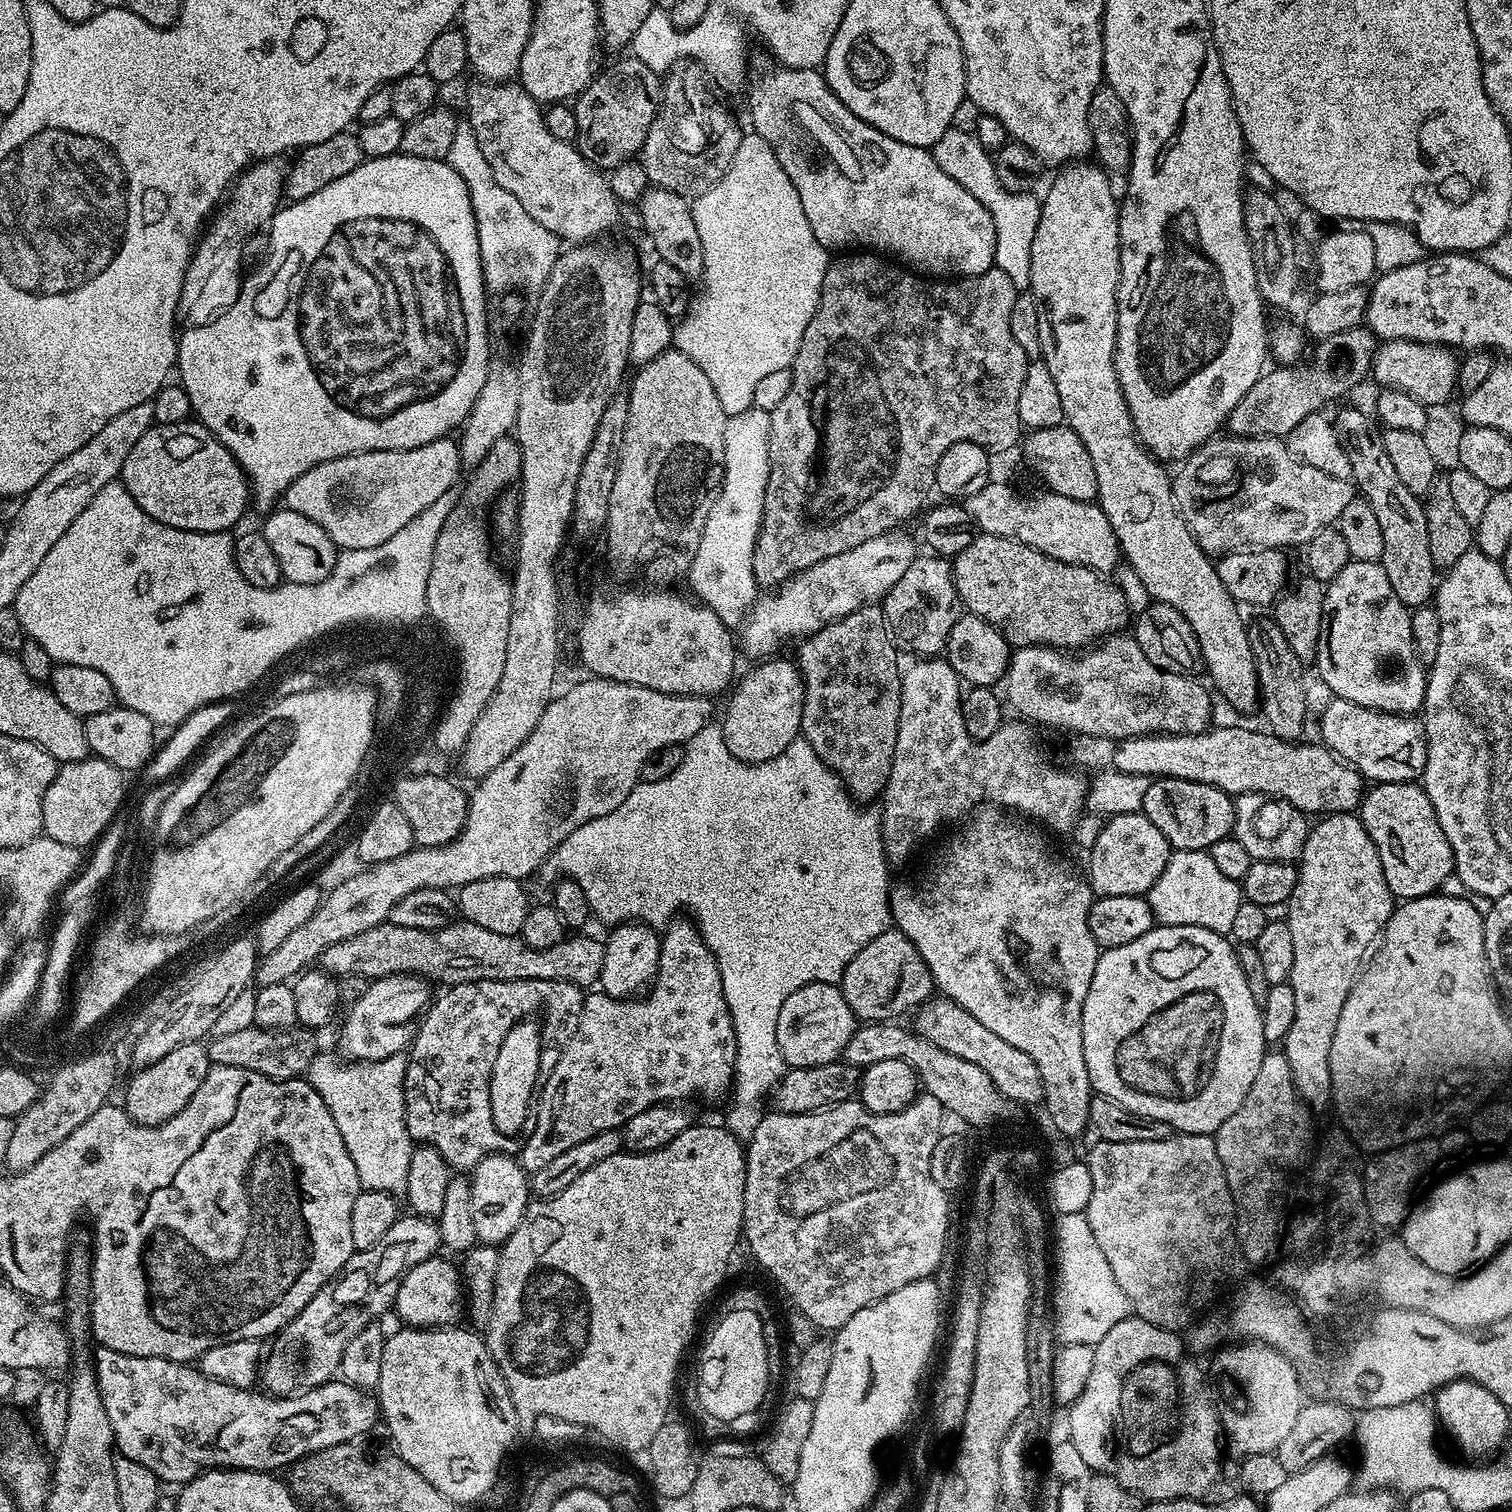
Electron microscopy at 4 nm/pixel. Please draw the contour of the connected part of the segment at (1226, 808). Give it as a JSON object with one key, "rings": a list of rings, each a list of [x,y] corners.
{"rings":[[[1173,776],[1156,778],[1149,783],[1142,811],[1178,852],[1211,850],[1214,842],[1226,838],[1233,831],[1236,822],[1236,807],[1229,793],[1213,784]]]}

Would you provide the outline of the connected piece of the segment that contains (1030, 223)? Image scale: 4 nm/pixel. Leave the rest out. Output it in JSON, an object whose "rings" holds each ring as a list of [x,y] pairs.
{"rings":[[[951,127],[946,134],[942,134],[942,138],[938,138],[938,142],[930,151],[938,167],[946,170],[946,174],[950,174],[950,178],[954,178],[954,182],[961,184],[966,191],[974,194],[974,198],[978,198],[978,202],[982,202],[982,206],[986,206],[996,231],[995,267],[1000,268],[1002,274],[1006,274],[1006,278],[1010,278],[1010,282],[1014,282],[1016,289],[1027,289],[1030,282],[1030,246],[1034,246],[1034,230],[1038,230],[1041,197],[1032,192],[1007,192],[1002,186],[1002,182],[998,182],[993,153],[986,151],[982,142],[978,142],[976,135],[971,132],[963,132]]]}

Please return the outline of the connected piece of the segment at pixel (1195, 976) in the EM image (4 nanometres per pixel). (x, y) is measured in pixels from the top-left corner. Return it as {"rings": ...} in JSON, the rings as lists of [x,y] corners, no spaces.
{"rings":[[[1162,924],[1142,934],[1142,938],[1134,938],[1134,942],[1126,942],[1126,946],[1103,949],[1094,966],[1094,978],[1090,978],[1082,1006],[1082,1050],[1086,1054],[1086,1070],[1090,1074],[1093,1093],[1110,1098],[1139,1116],[1166,1122],[1177,1133],[1214,1134],[1218,1126],[1222,1126],[1222,1122],[1230,1118],[1230,1114],[1234,1114],[1234,1110],[1238,1110],[1244,1101],[1266,1051],[1262,1005],[1254,1002],[1254,994],[1250,994],[1250,986],[1246,986],[1246,974],[1242,974],[1233,941],[1223,932],[1206,930],[1202,926]]]}

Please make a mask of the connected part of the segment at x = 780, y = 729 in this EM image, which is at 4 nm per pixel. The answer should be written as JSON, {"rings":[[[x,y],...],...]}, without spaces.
{"rings":[[[770,658],[750,671],[735,685],[727,697],[722,727],[726,738],[726,750],[747,764],[766,762],[778,758],[800,735],[802,706],[804,705],[803,680],[800,669],[791,660]]]}

